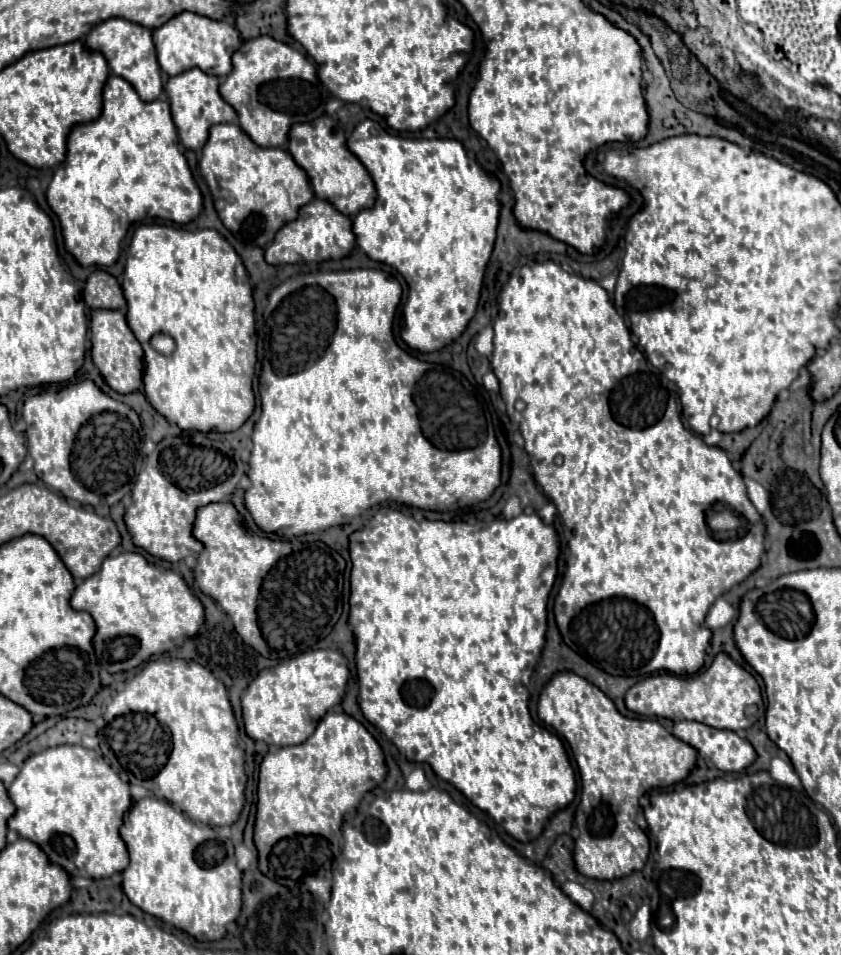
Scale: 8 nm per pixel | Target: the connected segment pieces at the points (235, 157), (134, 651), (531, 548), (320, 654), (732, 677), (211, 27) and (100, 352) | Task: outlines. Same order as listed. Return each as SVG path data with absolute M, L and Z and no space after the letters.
M222 123L222 125L210 127L210 137L208 137L208 141L202 149L202 157L200 157L198 165L200 165L202 177L204 177L210 193L212 193L214 207L216 207L224 227L238 241L242 241L248 247L258 245L258 247L264 249L274 239L276 231L284 223L288 223L290 219L296 219L298 209L314 197L304 169L300 169L294 163L294 159L288 151L281 148L262 149L262 147L258 147L252 139L248 139L246 133L242 133L242 129L236 123Z
M118 553L104 559L98 573L80 581L72 593L70 605L76 611L86 611L96 623L92 647L98 659L98 667L108 673L130 671L142 665L152 655L166 653L172 645L182 645L184 639L192 637L204 619L202 603L192 595L184 579L172 570L150 565L140 553Z
M386 511L378 515L378 521L372 525L354 531L350 535L350 615L348 625L356 639L356 673L358 673L358 693L360 709L364 717L374 723L390 741L394 741L410 761L426 761L434 773L452 783L458 791L464 793L470 803L486 811L498 825L504 825L518 841L532 841L542 833L544 821L564 805L574 799L576 779L574 769L568 761L562 741L548 729L536 725L528 711L527 686L544 647L546 635L546 603L556 579L556 559L558 559L558 535L554 527L544 525L538 515L518 515L510 521L496 519L492 523L444 523L444 521L414 521L404 517L400 511Z
M332 649L306 651L272 669L262 669L242 693L242 719L246 735L254 741L286 747L304 743L318 723L334 705L338 705L348 681L346 659Z
M718 653L712 665L696 677L676 677L676 675L650 675L644 681L628 689L624 703L630 711L644 717L666 717L672 721L698 721L714 729L742 731L750 729L762 715L764 703L760 685L756 679L736 665L726 653Z
M190 11L174 15L168 23L154 29L154 45L158 55L158 65L168 75L180 75L188 69L202 69L214 77L226 77L232 71L230 57L242 45L242 39L234 25L210 17L202 17Z
M96 309L90 315L90 343L92 361L104 381L118 393L132 393L142 387L142 347L126 323L122 311Z

